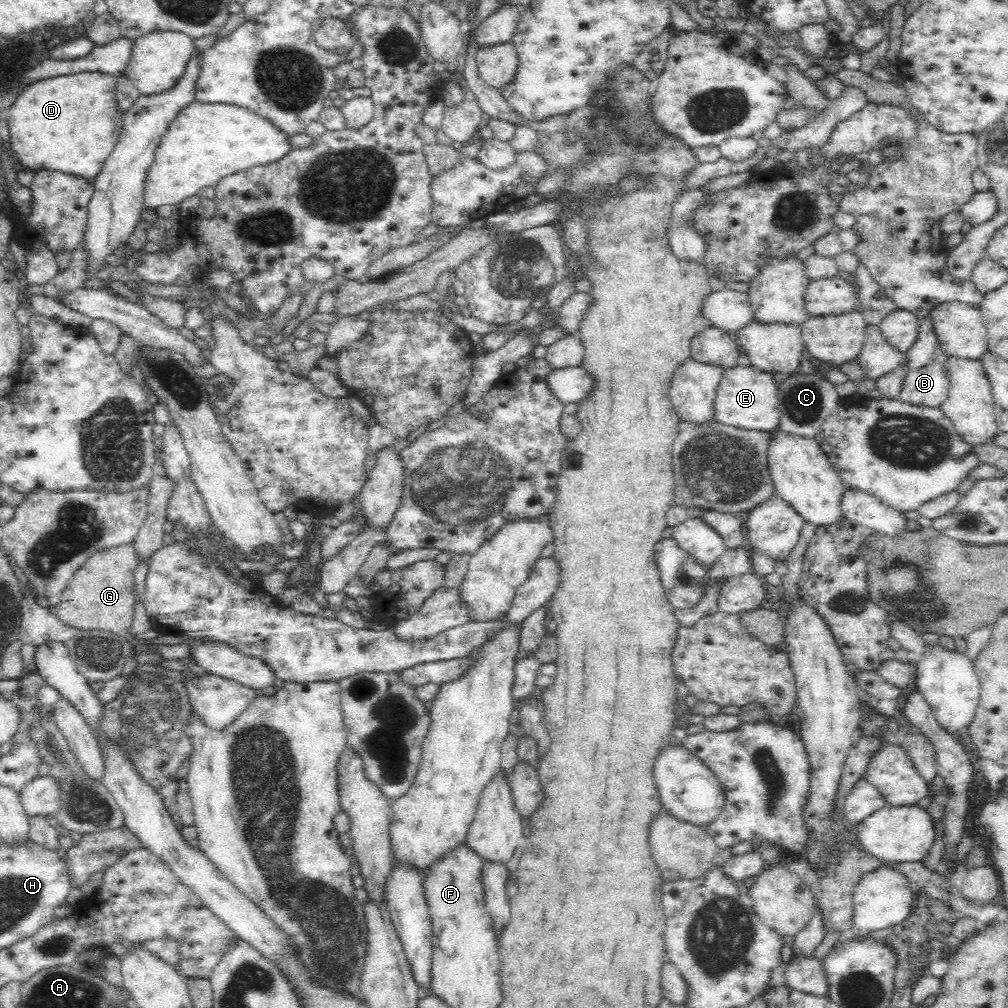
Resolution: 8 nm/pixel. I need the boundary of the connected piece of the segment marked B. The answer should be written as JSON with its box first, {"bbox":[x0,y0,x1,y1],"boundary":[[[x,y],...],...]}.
{"bbox":[898,317,949,407],"boundary":[[[927,317],[925,320],[919,321],[916,342],[904,353],[903,367],[905,368],[905,373],[898,399],[913,405],[939,407],[944,402],[949,389],[949,380],[944,370],[948,356],[942,352],[935,334],[932,332],[932,327],[927,321]]]}

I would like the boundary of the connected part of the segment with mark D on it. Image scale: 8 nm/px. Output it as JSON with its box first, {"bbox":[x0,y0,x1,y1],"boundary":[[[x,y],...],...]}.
{"bbox":[7,71,122,179],"boundary":[[[85,71],[48,78],[23,89],[7,119],[11,149],[18,157],[20,168],[34,171],[44,167],[94,179],[120,134],[122,114],[115,99],[117,82],[115,74]]]}

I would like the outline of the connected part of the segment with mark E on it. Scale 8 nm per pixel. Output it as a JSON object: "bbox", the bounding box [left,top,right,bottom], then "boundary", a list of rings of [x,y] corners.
{"bbox":[713,366,780,432],"boundary":[[[733,366],[725,369],[713,400],[713,419],[744,430],[768,432],[780,424],[777,384],[770,371],[752,366]]]}

